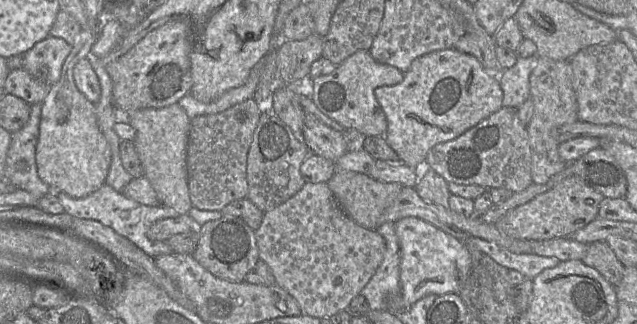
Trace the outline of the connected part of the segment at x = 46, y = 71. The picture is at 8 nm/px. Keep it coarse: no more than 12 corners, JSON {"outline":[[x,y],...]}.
{"outline":[[49,35],[20,57],[20,67],[53,85],[72,46]]}

